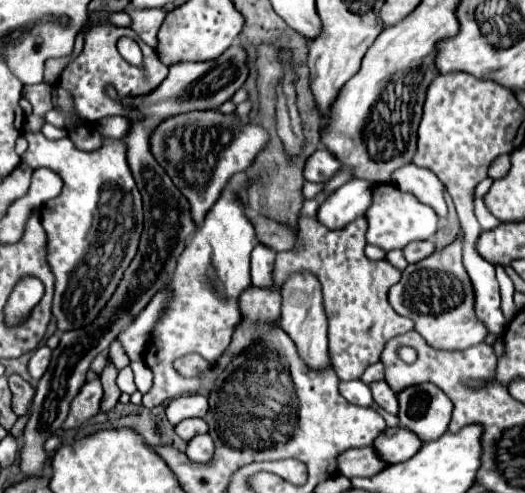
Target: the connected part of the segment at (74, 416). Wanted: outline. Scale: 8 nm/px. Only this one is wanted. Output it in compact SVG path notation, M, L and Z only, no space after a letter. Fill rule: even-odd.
M95 378L91 382L85 382L81 392L71 402L71 412L69 412L69 416L67 416L67 420L63 422L61 428L71 430L71 428L79 428L81 424L89 422L99 412L101 398L103 398L101 380Z

